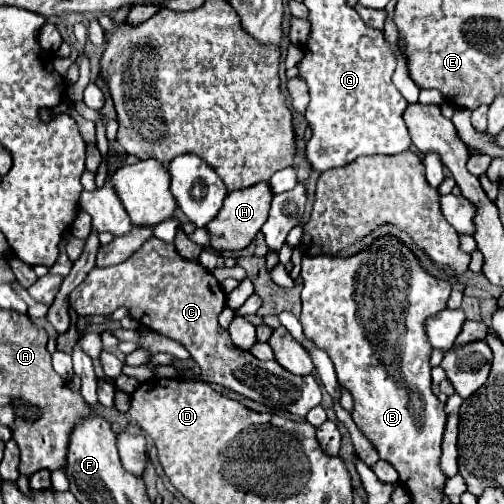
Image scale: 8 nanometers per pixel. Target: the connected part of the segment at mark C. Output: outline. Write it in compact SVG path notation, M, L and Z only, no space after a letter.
M152 237L150 241L146 241L140 247L140 251L136 251L124 263L114 265L114 267L94 267L86 279L70 293L70 307L78 315L106 315L106 313L114 313L118 307L126 307L140 325L144 325L152 331L158 331L168 339L182 343L188 349L188 353L192 355L192 359L200 365L200 381L222 385L222 387L232 389L266 407L276 407L276 409L284 407L286 411L290 411L298 417L306 417L306 413L312 407L320 405L320 401L322 401L322 391L320 391L320 385L314 375L306 375L306 377L292 375L292 373L284 371L284 367L280 367L280 363L260 361L250 351L240 351L232 343L228 331L222 329L218 323L218 315L226 307L226 293L224 293L222 285L200 263L184 259L176 251L174 243L166 243L162 239Z

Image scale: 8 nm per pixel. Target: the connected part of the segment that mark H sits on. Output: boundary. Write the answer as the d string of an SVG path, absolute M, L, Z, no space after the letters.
M266 181L256 183L256 187L244 189L244 191L232 191L226 201L224 207L220 209L220 213L216 215L216 219L212 223L208 223L208 231L212 235L210 247L220 249L220 251L236 251L236 249L244 249L260 231L260 227L266 223L266 217L270 213L270 203L274 199L272 187Z

